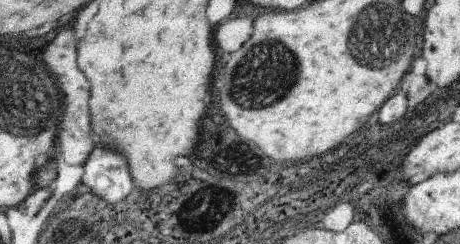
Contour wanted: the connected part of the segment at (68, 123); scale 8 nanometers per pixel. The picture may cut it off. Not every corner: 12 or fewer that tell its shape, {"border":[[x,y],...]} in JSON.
{"border":[[74,27],[44,59],[66,97],[59,159],[85,165],[96,147],[92,83],[78,65]]}

